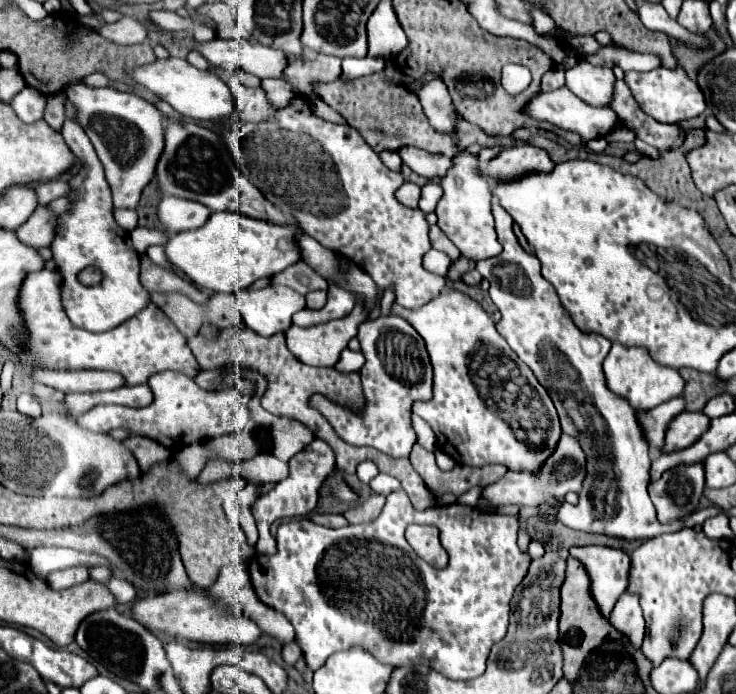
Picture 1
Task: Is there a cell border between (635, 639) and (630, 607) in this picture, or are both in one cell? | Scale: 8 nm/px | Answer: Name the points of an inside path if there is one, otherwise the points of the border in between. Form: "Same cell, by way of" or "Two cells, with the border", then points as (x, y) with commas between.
Same cell, by way of (637, 610)

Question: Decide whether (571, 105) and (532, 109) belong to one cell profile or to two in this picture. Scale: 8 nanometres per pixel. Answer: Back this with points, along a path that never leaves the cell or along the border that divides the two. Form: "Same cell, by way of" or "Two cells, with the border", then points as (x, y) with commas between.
Same cell, by way of (543, 100)

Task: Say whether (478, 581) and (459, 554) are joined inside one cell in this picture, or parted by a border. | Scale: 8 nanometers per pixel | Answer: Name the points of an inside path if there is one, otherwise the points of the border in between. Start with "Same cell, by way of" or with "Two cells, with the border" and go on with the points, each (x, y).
Same cell, by way of (473, 571)

